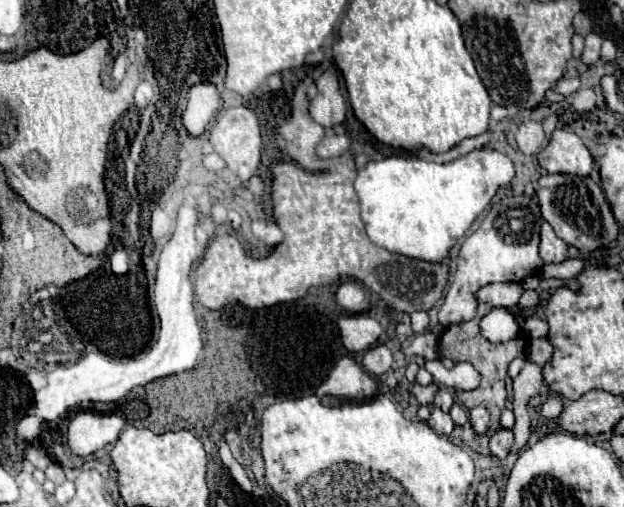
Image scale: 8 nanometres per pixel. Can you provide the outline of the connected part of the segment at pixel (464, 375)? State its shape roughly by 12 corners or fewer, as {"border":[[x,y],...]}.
{"border":[[440,359],[426,361],[434,381],[450,389],[476,389],[480,373],[470,363],[446,369]]}

